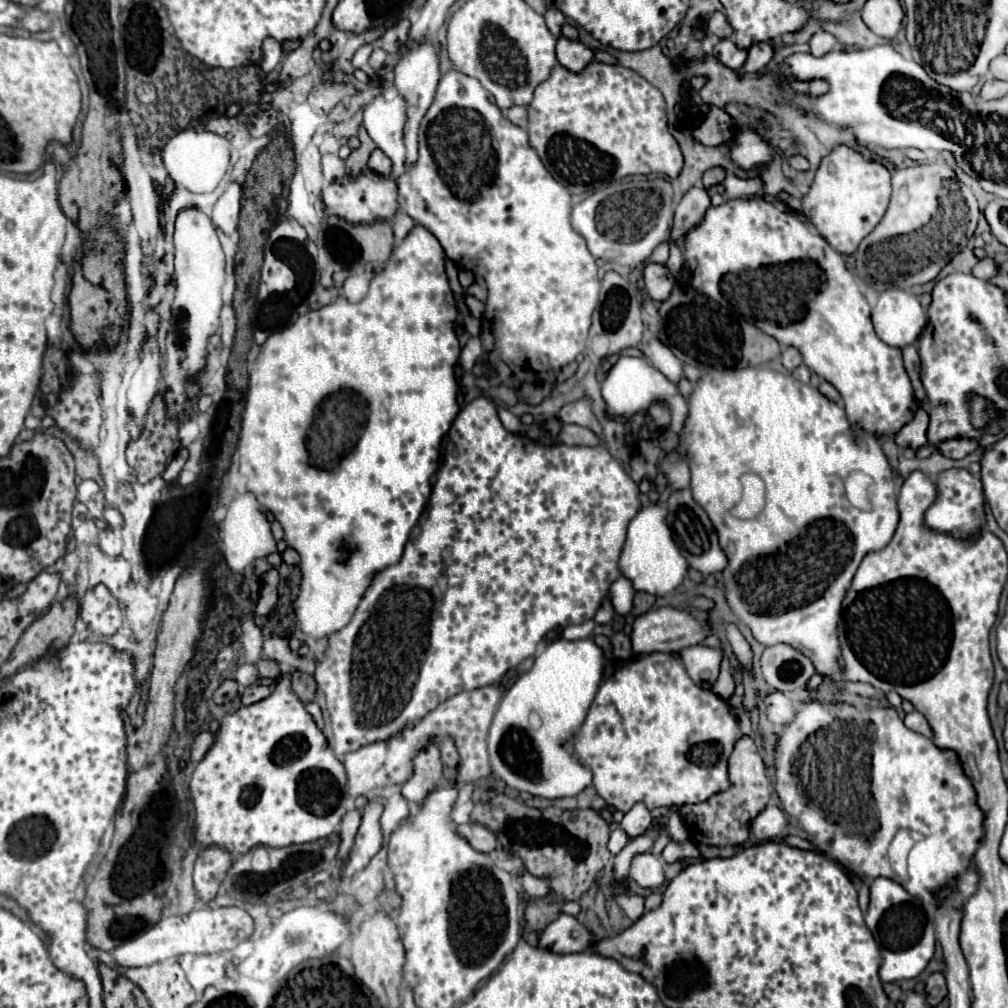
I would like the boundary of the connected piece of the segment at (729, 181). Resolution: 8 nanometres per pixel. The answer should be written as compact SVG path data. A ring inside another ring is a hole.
M727 176L725 182L725 194L729 198L745 198L745 196L757 196L761 192L761 180L753 178L753 180L743 180L737 176Z

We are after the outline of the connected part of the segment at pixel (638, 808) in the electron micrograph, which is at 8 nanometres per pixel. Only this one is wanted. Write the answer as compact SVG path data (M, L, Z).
M635 804L623 818L621 828L629 834L629 838L633 836L641 836L641 832L647 832L653 824L651 812L645 808L645 804Z

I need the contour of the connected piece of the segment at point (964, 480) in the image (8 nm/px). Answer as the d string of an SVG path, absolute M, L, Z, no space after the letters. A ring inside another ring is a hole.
M947 470L937 480L939 496L925 512L925 524L939 532L949 532L953 536L973 536L983 526L983 488L981 482L965 470Z

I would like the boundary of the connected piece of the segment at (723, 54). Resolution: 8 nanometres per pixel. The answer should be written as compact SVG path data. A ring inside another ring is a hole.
M729 38L719 40L719 44L715 46L713 52L715 52L717 60L719 60L723 66L731 68L731 70L739 70L739 68L745 64L745 58L747 58L747 50L737 48L737 46L733 44L733 40L729 40Z

